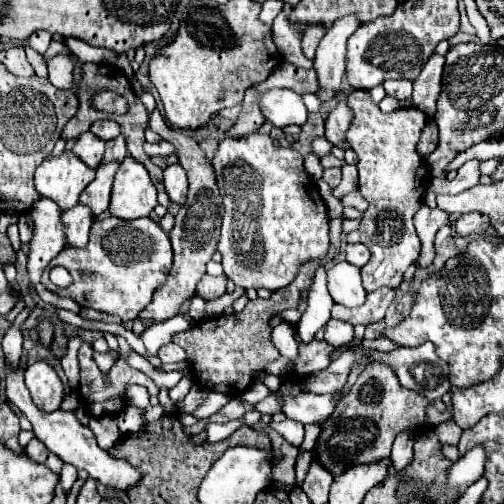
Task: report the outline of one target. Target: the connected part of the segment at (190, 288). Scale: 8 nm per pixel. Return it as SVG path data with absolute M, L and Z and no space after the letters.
M155 110L149 116L149 128L157 132L163 140L171 142L175 146L179 164L185 168L189 178L189 196L187 202L181 206L179 214L175 216L175 228L169 232L171 244L173 244L173 266L169 272L169 278L165 280L165 286L157 288L157 294L153 294L151 304L139 314L141 318L153 318L155 322L163 322L177 314L183 300L191 298L195 294L195 286L205 274L205 264L211 260L215 252L215 244L219 240L219 228L221 228L221 214L223 214L223 202L221 192L215 180L215 170L209 162L209 158L203 154L195 138L177 132L165 124L159 110Z

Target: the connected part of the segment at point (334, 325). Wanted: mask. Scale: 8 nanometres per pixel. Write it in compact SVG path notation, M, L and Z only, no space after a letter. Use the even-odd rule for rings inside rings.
M329 320L325 324L325 340L331 346L341 348L353 340L353 326L343 320Z

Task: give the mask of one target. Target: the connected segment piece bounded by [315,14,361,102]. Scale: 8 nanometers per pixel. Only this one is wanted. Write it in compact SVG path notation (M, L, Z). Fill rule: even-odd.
M355 14L339 18L337 22L333 22L333 26L317 46L315 70L321 86L317 96L323 102L329 102L341 90L341 82L345 78L345 44L347 38L359 28L359 24L361 22L357 22Z

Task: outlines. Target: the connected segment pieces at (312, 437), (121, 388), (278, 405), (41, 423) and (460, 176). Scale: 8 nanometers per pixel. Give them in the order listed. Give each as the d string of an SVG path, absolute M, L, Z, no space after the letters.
M307 424L305 426L305 440L303 440L303 446L301 446L301 450L311 450L313 448L313 444L315 444L315 440L317 440L317 436L319 436L319 424Z
M119 338L119 348L121 348L121 356L119 360L109 368L109 372L103 372L99 370L97 362L93 360L93 344L87 344L83 342L83 346L79 348L79 366L81 366L81 382L79 382L79 400L81 400L81 406L91 414L91 416L117 416L123 408L125 408L125 392L127 392L127 386L131 384L141 384L141 386L147 386L151 394L157 394L157 386L153 384L153 380L149 376L145 376L141 370L135 370L129 366L127 362L127 356L133 352L133 348L129 346L129 342L125 338Z
M267 396L265 400L255 404L255 410L259 410L261 414L275 414L275 412L283 412L283 400L279 396Z
M19 368L17 372L9 372L7 370L7 398L29 418L29 422L33 424L33 430L35 430L35 436L53 452L57 454L63 462L67 464L73 464L77 470L87 470L91 478L97 478L101 480L105 486L111 486L115 490L127 490L129 486L135 486L139 482L139 472L125 460L117 460L113 456L109 456L105 450L99 448L93 432L83 426L79 420L77 420L77 414L75 410L55 410L53 414L49 412L43 412L39 410L33 402L31 402L31 396L29 396L29 390L27 386L23 384L23 370Z
M473 158L469 162L465 162L459 170L457 170L457 178L455 180L437 180L437 178L431 178L429 182L429 190L433 190L435 194L459 194L459 192L465 192L473 186L479 184L481 180L481 172L479 172L479 166L481 166L481 160L479 158Z

